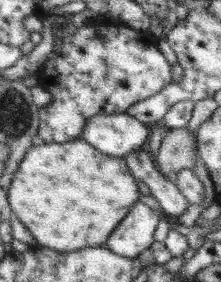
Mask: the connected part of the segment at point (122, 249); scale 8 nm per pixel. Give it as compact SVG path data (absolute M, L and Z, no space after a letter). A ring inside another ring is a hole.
M135 202L121 222L113 229L107 247L119 256L135 258L155 242L153 234L162 217L143 202Z

